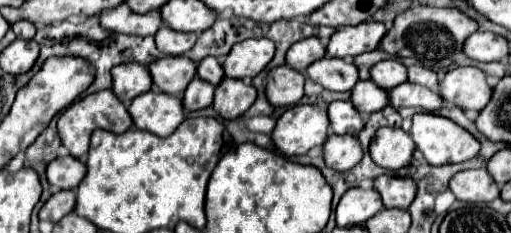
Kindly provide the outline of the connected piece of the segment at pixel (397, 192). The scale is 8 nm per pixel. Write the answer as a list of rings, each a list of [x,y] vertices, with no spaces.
[[[380,175],[374,181],[374,187],[382,195],[384,207],[408,209],[416,197],[416,181],[410,177],[394,177],[394,175]]]

